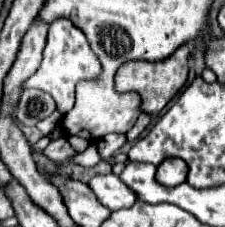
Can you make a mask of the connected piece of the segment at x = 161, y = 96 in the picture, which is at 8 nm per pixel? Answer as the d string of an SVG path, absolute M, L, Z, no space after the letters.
M184 45L174 55L170 55L166 61L154 61L154 63L128 61L116 73L116 91L118 93L136 91L140 95L140 111L142 113L148 113L148 115L160 113L188 79L188 53L190 53L190 49L188 49L188 45Z

